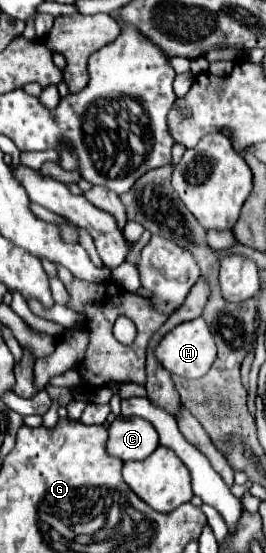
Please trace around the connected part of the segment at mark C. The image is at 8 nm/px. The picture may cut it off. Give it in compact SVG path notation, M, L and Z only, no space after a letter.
M117 417L109 425L107 453L121 461L143 461L159 447L159 435L145 419Z

